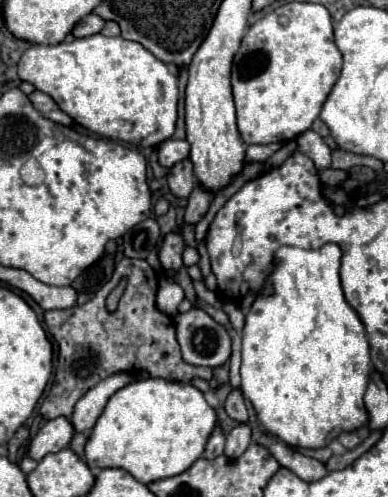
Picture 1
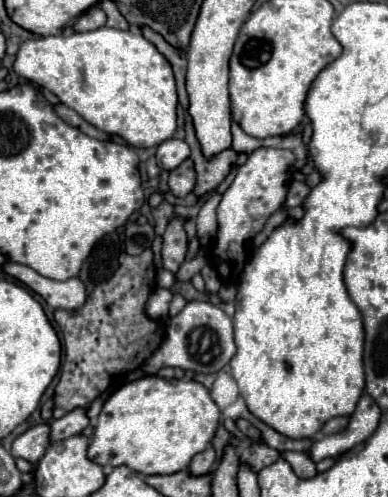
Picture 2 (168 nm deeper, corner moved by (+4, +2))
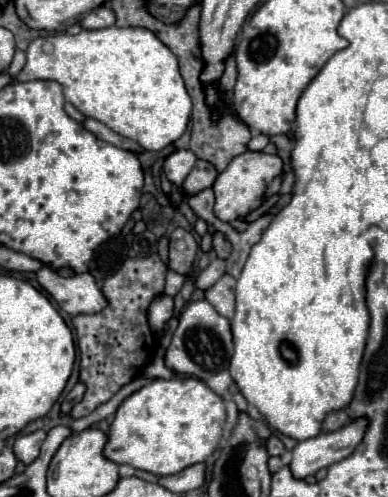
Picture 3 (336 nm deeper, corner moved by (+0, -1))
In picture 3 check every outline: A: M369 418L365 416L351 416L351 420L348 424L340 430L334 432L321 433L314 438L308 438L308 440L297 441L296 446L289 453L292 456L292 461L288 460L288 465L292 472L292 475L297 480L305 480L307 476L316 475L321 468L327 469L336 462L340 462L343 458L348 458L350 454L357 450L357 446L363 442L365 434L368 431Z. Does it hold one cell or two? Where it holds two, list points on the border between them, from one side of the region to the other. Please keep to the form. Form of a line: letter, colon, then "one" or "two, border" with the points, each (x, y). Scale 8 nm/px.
A: one

